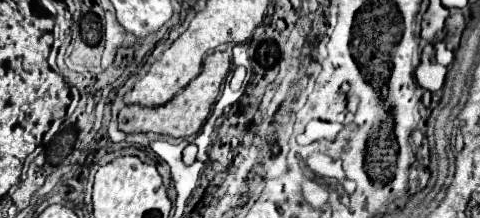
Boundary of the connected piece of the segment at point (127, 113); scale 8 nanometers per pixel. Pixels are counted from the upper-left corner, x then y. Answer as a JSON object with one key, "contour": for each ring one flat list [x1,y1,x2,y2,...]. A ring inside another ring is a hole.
{"contour":[[213,52,205,58,201,74,183,90,183,94,177,94,171,102,167,102,161,108,143,108,143,106,125,106,119,112,119,130,127,134,139,134,139,132,155,132,171,138,193,138,203,128,203,122,207,122,211,114,211,106,217,102,221,88,225,84,225,78,231,70,231,56,227,52]]}

